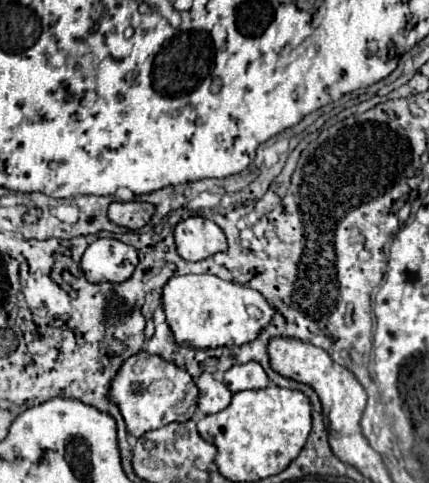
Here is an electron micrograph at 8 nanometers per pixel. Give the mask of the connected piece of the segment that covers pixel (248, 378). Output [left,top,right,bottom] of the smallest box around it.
[224,361,270,393]

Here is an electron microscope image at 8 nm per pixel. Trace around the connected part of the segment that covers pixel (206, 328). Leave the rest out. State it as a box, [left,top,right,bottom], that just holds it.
[162,273,274,349]

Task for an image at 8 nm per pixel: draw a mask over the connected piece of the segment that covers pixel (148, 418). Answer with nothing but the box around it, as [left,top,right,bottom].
[110,351,198,437]

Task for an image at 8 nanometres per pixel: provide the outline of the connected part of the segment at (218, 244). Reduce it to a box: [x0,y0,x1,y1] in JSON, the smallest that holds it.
[174,217,226,261]

